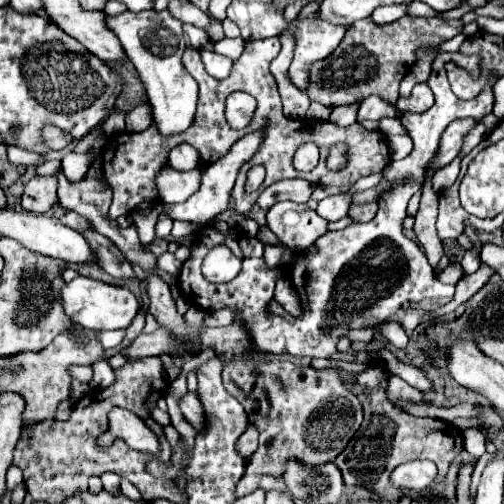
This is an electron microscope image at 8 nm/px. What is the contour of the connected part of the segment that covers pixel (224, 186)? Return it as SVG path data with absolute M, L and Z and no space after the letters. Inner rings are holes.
M261 132L247 134L243 140L239 140L237 144L233 144L231 152L225 158L221 158L221 160L217 160L211 166L205 166L201 170L201 188L199 188L199 192L195 192L183 204L167 204L165 210L173 216L173 220L187 220L187 222L197 222L197 224L209 224L209 222L213 222L221 212L225 212L225 210L231 208L231 190L233 190L237 172L257 152L259 144L261 144Z

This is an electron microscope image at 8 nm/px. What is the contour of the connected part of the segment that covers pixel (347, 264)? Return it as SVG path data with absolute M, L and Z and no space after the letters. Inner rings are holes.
M459 52L453 54L439 54L433 62L433 72L427 80L427 86L435 94L435 104L423 112L423 114L403 114L401 122L409 130L409 136L413 140L413 152L399 160L391 162L391 166L385 170L387 182L391 182L391 190L379 200L379 212L377 216L367 224L351 224L345 230L327 232L321 236L315 246L319 248L317 254L303 254L303 290L301 290L301 278L297 280L297 272L293 272L293 282L297 288L297 294L301 298L303 316L295 318L295 324L289 324L287 320L273 316L267 310L269 300L273 298L275 280L281 274L281 270L269 270L263 262L263 258L243 258L243 270L239 276L227 284L211 284L201 274L201 262L205 258L205 250L213 244L219 244L219 238L225 238L223 242L237 242L239 230L233 228L231 234L219 232L215 226L205 226L193 240L197 242L195 252L183 262L179 272L179 288L183 298L193 304L197 304L203 310L219 310L219 308L235 308L237 318L247 324L251 330L251 338L255 344L255 352L265 354L295 354L295 356L313 356L313 358L329 358L337 348L339 336L343 336L349 328L361 328L367 318L379 318L385 320L391 314L399 310L403 302L411 300L423 300L423 298L453 298L455 286L437 282L433 278L433 268L427 262L427 256L423 250L409 238L403 236L403 218L407 216L407 202L409 198L423 186L423 174L427 162L433 158L439 138L445 132L445 128L453 120L461 118L475 118L481 120L487 116L493 108L493 92L491 88L485 88L483 94L479 94L473 100L461 100L457 98L447 82L445 64L447 62L463 62L463 56Z

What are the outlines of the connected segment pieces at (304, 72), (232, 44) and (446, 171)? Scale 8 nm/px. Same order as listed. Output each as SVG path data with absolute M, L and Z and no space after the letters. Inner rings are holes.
M317 12L299 20L299 24L293 28L293 36L295 36L293 52L295 54L293 54L291 66L287 70L287 78L301 92L307 90L311 64L327 58L337 48L337 44L343 40L347 30L349 30L349 26L339 26L339 24L329 24L329 22L317 20Z
M223 38L221 42L217 42L217 44L213 46L213 50L215 50L217 54L223 54L223 56L231 58L231 60L237 60L237 58L241 56L241 52L243 52L243 46L245 46L243 38L233 38L233 40Z
M456 157L447 166L436 171L432 179L432 186L436 192L444 190L457 180L460 172L461 160L461 157Z

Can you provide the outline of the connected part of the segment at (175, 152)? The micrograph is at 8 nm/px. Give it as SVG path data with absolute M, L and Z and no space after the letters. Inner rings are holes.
M177 144L171 152L169 152L169 164L175 170L195 170L199 168L199 156L197 150L191 144Z

